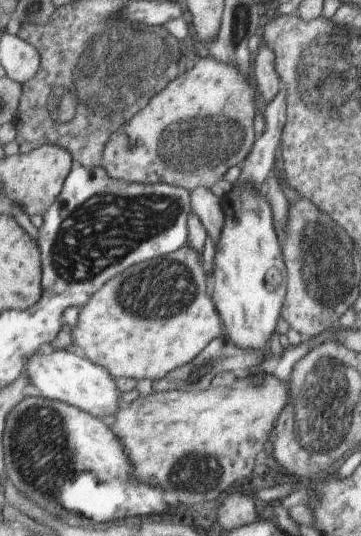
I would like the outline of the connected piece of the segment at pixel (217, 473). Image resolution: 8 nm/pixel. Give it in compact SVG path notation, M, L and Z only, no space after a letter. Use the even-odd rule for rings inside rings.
M265 374L256 381L252 381L249 376L242 376L230 387L212 387L199 392L152 392L140 396L120 408L108 422L114 436L118 436L118 440L126 448L130 464L134 464L132 478L138 482L148 482L152 486L161 486L164 491L176 494L180 503L190 507L218 498L226 490L226 486L230 488L234 482L242 481L242 478L252 472L256 456L265 450L265 443L280 412L290 402L292 400L286 384L273 374ZM200 450L206 450L206 460L200 456Z

